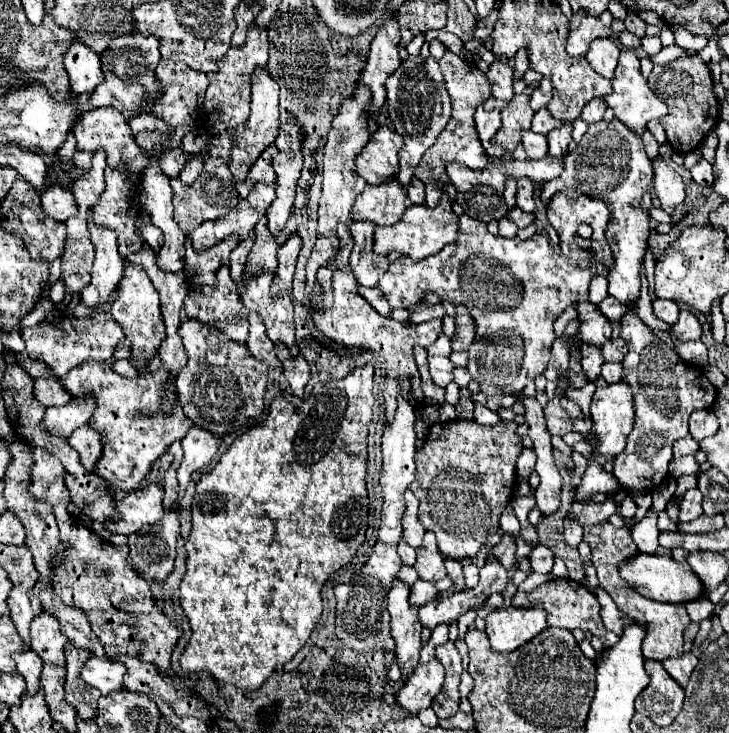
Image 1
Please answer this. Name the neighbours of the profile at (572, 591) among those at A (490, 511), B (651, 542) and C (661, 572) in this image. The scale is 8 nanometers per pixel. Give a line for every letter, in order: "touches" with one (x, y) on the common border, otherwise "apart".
A: apart
B: apart
C: apart

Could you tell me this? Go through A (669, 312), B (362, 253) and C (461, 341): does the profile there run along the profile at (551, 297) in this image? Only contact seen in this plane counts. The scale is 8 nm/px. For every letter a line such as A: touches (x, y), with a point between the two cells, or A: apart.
A: apart
B: touches (382, 275)
C: touches (471, 319)

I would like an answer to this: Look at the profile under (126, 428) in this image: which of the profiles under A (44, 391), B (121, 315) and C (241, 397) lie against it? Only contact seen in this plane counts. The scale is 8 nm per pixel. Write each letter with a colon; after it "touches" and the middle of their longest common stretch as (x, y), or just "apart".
A: touches (64, 388)
B: touches (130, 346)
C: touches (185, 414)

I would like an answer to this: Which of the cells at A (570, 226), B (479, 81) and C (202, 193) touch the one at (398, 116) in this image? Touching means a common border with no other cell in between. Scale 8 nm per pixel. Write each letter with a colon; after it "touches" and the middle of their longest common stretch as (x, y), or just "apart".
A: apart
B: touches (445, 124)
C: apart

